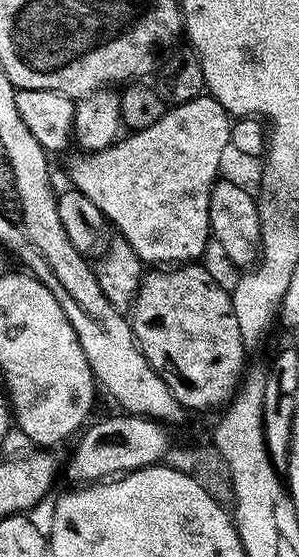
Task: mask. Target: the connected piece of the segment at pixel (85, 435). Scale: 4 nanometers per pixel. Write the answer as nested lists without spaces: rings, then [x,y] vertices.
[[[119,415],[108,416],[97,424],[89,423],[79,433],[76,449],[68,460],[68,476],[73,485],[95,484],[123,476],[125,472],[148,470],[167,457],[169,429],[161,421],[151,420],[148,416]]]

